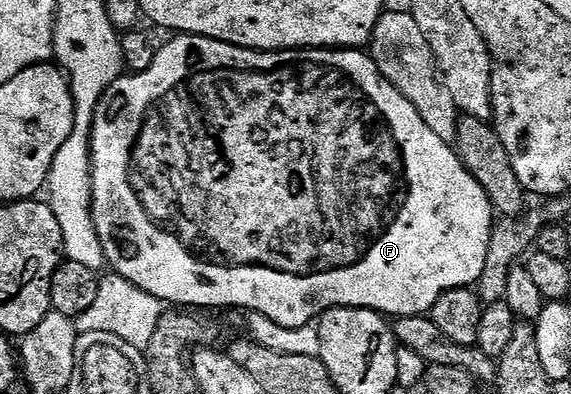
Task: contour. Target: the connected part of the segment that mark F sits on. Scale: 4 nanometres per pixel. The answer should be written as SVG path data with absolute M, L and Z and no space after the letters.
M177 33L177 34L176 34L176 35L175 35L175 36L172 36L172 37L169 37L169 38L172 38L172 39L170 39L170 40L169 40L169 42L168 42L168 43L166 43L166 44L165 44L165 46L164 46L164 47L163 47L163 46L162 46L162 45L161 45L161 46L160 46L160 47L159 47L159 49L157 49L157 52L156 52L156 55L155 55L155 56L154 56L154 60L153 60L153 61L152 61L152 63L151 63L151 64L150 64L150 68L146 68L146 69L145 69L145 70L137 70L137 71L135 71L135 72L128 72L128 73L125 73L125 74L124 74L124 75L123 75L123 76L121 76L121 77L118 77L118 78L115 78L115 79L114 79L114 81L113 81L113 82L112 82L112 83L111 83L111 84L110 84L110 85L108 85L108 87L107 87L107 88L106 88L106 92L105 92L105 93L104 93L104 94L103 94L103 96L102 96L102 97L101 97L101 98L100 98L100 103L98 103L98 104L97 104L97 105L96 105L96 115L95 115L95 116L94 116L94 120L93 120L93 121L92 121L92 219L93 219L93 220L94 220L94 224L95 224L95 225L96 225L96 231L97 231L97 232L98 232L98 236L99 236L99 237L100 237L100 243L101 243L101 244L102 244L102 248L103 248L103 249L104 249L104 260L105 260L105 263L107 263L107 265L108 265L108 266L109 266L109 267L111 267L111 266L112 266L112 267L111 267L111 269L112 269L112 270L113 270L113 271L115 271L115 273L118 273L118 274L121 274L121 276L123 276L123 277L124 277L124 278L125 278L125 279L126 279L126 280L130 280L130 284L134 284L134 285L135 285L135 286L137 286L137 287L138 287L138 288L142 288L142 289L143 289L143 290L145 290L145 291L146 291L146 292L150 292L150 296L154 296L154 297L155 297L155 298L158 298L158 299L160 299L160 301L161 301L161 303L164 303L164 304L171 304L171 305L172 305L172 306L173 306L173 307L176 307L176 308L205 308L205 307L207 307L207 306L236 306L236 307L240 307L240 308L241 308L241 309L243 309L243 310L244 310L244 311L247 311L247 312L249 312L249 311L256 311L256 312L258 312L258 313L261 313L261 314L262 314L262 316L266 316L266 317L269 317L269 318L270 318L270 320L272 320L272 321L276 321L276 322L277 322L277 324L278 324L278 325L282 325L282 326L284 326L284 327L286 327L286 328L287 328L287 329L298 329L298 328L302 328L302 327L303 327L303 326L307 326L307 325L309 325L309 324L312 324L312 323L315 323L315 322L316 322L316 321L317 321L317 319L319 319L319 317L320 317L320 315L321 315L321 314L323 314L323 313L324 313L324 311L325 311L325 310L335 310L335 309L336 309L336 307L337 307L337 306L357 306L357 307L358 307L358 309L359 309L359 310L374 310L374 311L376 311L376 313L377 313L377 314L382 314L382 315L385 315L385 316L401 316L401 315L427 315L427 314L428 314L428 313L429 313L429 311L431 311L431 308L432 308L432 305L434 305L434 304L435 304L435 303L436 303L436 301L437 301L437 300L438 300L438 296L442 296L442 295L443 295L443 294L444 294L444 293L445 293L445 292L447 292L447 291L448 291L448 290L453 290L453 289L454 289L454 288L458 288L458 287L459 287L459 286L467 286L467 287L469 287L469 288L472 288L472 287L475 287L475 286L476 286L476 285L477 285L477 283L479 283L479 281L480 281L480 277L481 277L481 276L482 276L482 268L483 268L483 267L484 267L484 265L485 265L485 264L486 264L486 252L487 252L487 251L488 251L488 249L489 249L489 248L490 248L490 236L491 236L491 235L492 235L492 227L493 227L493 225L494 225L494 211L493 211L493 208L492 208L492 202L491 202L491 201L490 201L490 200L489 200L489 198L488 198L488 197L487 197L487 196L486 196L486 192L485 192L485 191L484 191L484 189L483 189L483 188L482 188L482 184L478 184L478 180L474 180L474 176L470 176L470 172L469 172L469 171L468 171L468 170L467 170L467 168L465 168L465 166L464 166L464 165L462 165L462 164L461 164L461 163L460 163L460 156L459 156L459 154L457 154L457 153L456 153L456 151L455 151L455 149L453 149L453 147L452 147L452 146L451 146L451 145L449 145L449 143L446 143L446 142L443 142L443 141L442 141L442 139L440 139L440 138L439 138L439 137L438 137L438 136L434 136L434 132L430 132L430 128L428 128L428 127L427 127L427 126L426 126L426 120L422 120L422 116L418 116L418 112L417 112L417 111L416 111L416 109L415 109L415 108L414 108L414 104L410 104L410 100L406 100L406 96L402 96L402 92L398 92L398 88L394 88L394 84L390 84L390 80L386 80L386 79L385 79L385 78L384 78L384 77L383 77L383 76L382 76L382 72L381 72L381 71L380 71L380 69L379 69L379 68L378 68L378 67L376 67L376 62L375 62L375 60L373 60L373 59L372 59L372 57L371 57L371 56L369 56L369 55L368 55L368 54L367 54L367 53L365 53L365 51L364 51L364 50L363 50L363 49L360 49L360 48L301 48L301 49L299 49L299 50L247 50L247 49L246 49L246 48L242 48L242 47L241 47L241 46L231 46L231 45L230 45L230 43L228 43L228 42L219 42L219 41L218 41L218 40L214 40L214 39L213 39L213 38L203 38L203 37L202 37L202 35L201 35L201 34L182 34L182 33Z

